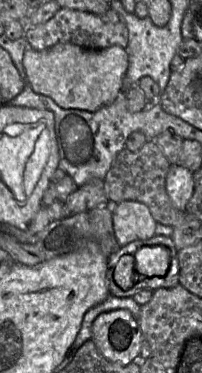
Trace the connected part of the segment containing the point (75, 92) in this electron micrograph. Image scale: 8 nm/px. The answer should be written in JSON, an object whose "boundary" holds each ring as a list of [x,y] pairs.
{"boundary":[[[57,43],[46,50],[36,51],[28,45],[23,65],[34,92],[50,97],[64,109],[95,112],[111,104],[122,91],[128,55],[119,46],[91,50],[71,43]]]}

